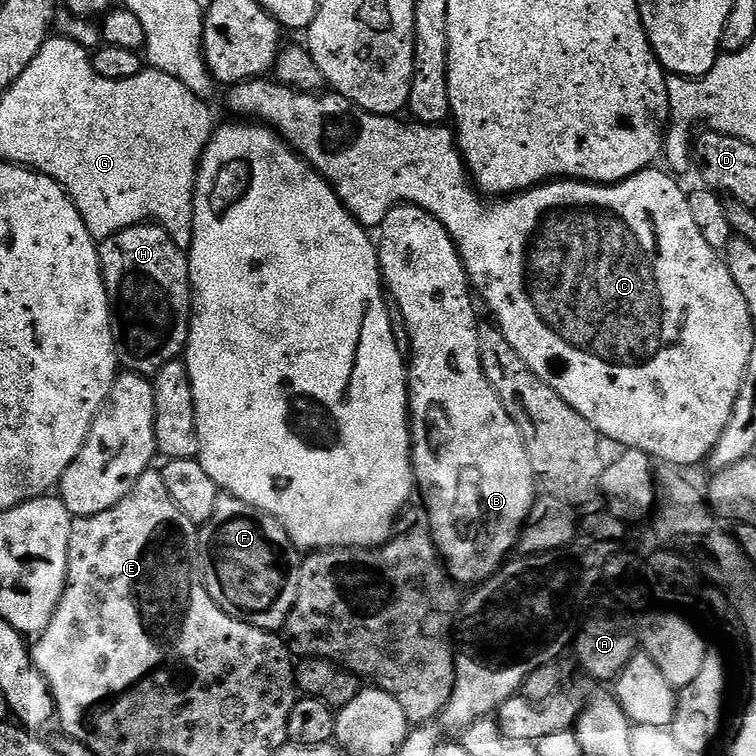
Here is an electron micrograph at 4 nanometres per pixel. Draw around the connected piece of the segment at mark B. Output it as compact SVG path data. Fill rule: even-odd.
M403 202L383 213L378 235L380 235L380 240L378 236L378 255L382 280L390 296L396 299L398 306L402 308L402 315L406 320L406 330L409 331L410 359L407 361L406 367L408 370L408 414L412 430L412 475L414 484L418 489L418 496L420 494L421 498L424 499L424 508L428 511L429 526L427 525L427 527L430 529L432 541L436 544L436 550L440 553L441 561L446 565L447 575L451 579L453 576L456 580L474 580L473 582L476 582L489 571L488 551L495 546L496 539L499 536L506 535L507 532L514 531L527 518L528 511L532 508L532 499L536 496L538 480L533 473L532 463L528 461L524 439L514 422L514 418L510 418L506 406L502 406L498 394L490 386L490 382L482 370L482 358L478 350L478 334L480 333L481 321L476 320L476 308L472 305L474 292L470 287L468 271L464 269L464 263L460 261L460 254L456 250L456 244L452 241L451 234L444 229L442 222L425 208Z

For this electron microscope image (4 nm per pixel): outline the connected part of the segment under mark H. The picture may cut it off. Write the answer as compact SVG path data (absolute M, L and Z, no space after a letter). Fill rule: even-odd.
M155 222L124 228L110 238L99 241L98 247L100 269L108 291L108 302L112 305L116 359L127 371L154 374L167 360L177 359L188 343L188 326L192 323L192 283L185 249L178 247L168 231Z

